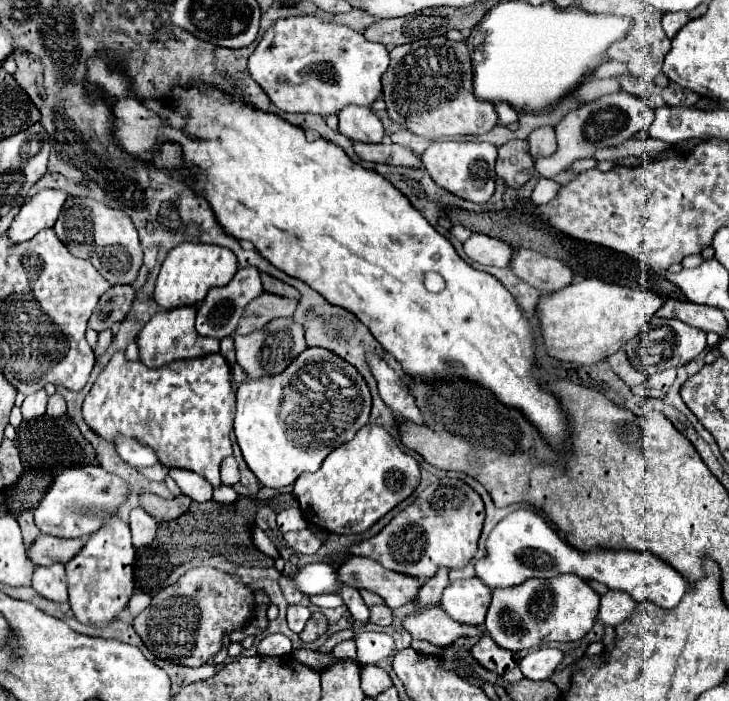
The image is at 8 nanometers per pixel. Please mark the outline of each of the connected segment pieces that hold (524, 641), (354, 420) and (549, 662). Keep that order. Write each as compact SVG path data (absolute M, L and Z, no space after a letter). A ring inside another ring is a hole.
M557 575L547 579L527 579L509 589L493 589L485 629L495 643L509 651L535 649L551 641L577 641L589 633L597 619L599 595L577 575ZM507 617L511 629L507 629Z
M319 347L305 349L281 375L263 377L257 381L245 379L237 391L237 415L235 415L235 437L241 447L243 459L265 487L285 487L309 471L317 471L325 457L339 445L351 441L355 433L367 425L371 411L371 393L363 377L347 361L335 353Z
M541 647L541 649L535 649L535 651L527 653L525 657L521 657L519 669L525 679L541 681L541 679L551 677L551 673L561 663L561 659L563 659L563 653L559 649Z

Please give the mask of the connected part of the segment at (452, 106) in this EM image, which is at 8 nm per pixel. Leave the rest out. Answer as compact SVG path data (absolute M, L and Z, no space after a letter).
M435 37L395 47L391 51L391 67L383 75L383 99L387 103L387 115L391 121L431 141L441 141L455 135L483 135L497 125L495 105L473 95L473 69L467 45L449 41L447 37Z

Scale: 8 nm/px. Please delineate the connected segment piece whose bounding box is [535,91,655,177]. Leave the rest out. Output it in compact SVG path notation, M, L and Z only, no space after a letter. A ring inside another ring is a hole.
M617 91L613 95L603 95L597 101L585 103L585 105L569 111L561 119L561 123L555 127L557 151L549 157L537 159L535 167L537 167L539 175L553 177L553 175L565 171L573 161L593 157L593 153L597 149L615 147L615 145L621 145L623 141L635 137L637 131L643 131L649 127L649 123L653 121L653 113L655 111L641 97L625 93L625 91Z

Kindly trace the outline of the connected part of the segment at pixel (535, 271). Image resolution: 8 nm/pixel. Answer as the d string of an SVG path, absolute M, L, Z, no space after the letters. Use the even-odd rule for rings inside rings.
M531 249L515 251L511 269L519 279L533 285L541 293L563 289L573 281L573 271L565 263L551 257L543 257Z

